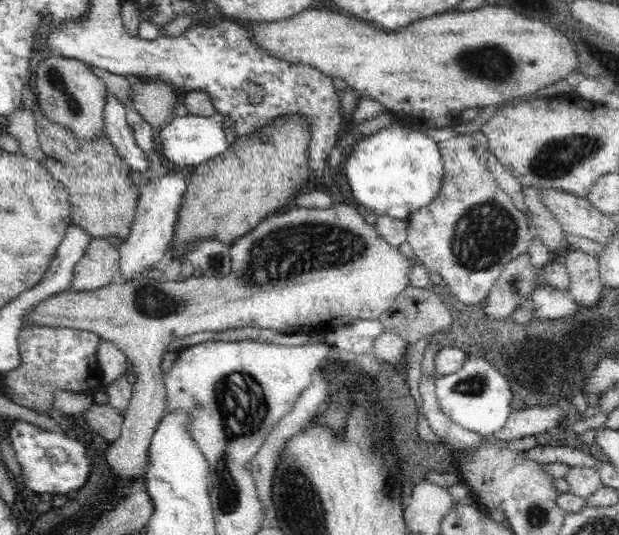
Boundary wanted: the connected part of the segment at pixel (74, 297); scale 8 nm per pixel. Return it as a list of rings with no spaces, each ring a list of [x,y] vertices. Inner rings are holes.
[[[335,205],[333,208],[325,210],[319,208],[308,209],[295,207],[285,214],[269,216],[265,221],[258,224],[256,228],[253,228],[252,231],[237,237],[230,243],[229,258],[230,271],[228,274],[221,276],[202,274],[199,277],[190,276],[183,281],[178,281],[176,279],[168,280],[165,278],[160,280],[154,279],[148,277],[147,274],[144,273],[140,275],[139,278],[132,279],[132,281],[125,282],[122,285],[110,283],[89,292],[61,292],[57,294],[56,297],[46,299],[44,303],[36,305],[36,307],[26,315],[25,325],[36,323],[48,326],[62,326],[98,334],[102,339],[112,342],[128,356],[129,364],[132,366],[129,371],[136,376],[135,383],[132,386],[133,393],[130,403],[128,403],[128,409],[126,409],[126,417],[123,419],[119,438],[105,450],[107,466],[110,468],[111,475],[113,475],[115,479],[122,479],[123,481],[131,481],[131,483],[134,483],[134,481],[138,481],[138,479],[142,477],[147,467],[147,453],[153,431],[156,429],[159,419],[163,416],[163,411],[167,408],[167,393],[160,375],[160,364],[162,361],[162,353],[168,349],[168,345],[170,345],[172,341],[184,339],[184,337],[199,333],[222,333],[222,331],[228,331],[228,329],[246,329],[246,327],[254,327],[254,329],[274,329],[274,331],[280,331],[280,333],[295,331],[295,333],[321,335],[332,332],[336,328],[358,319],[379,319],[380,315],[382,315],[385,310],[392,307],[394,299],[396,299],[406,287],[410,286],[410,271],[412,271],[412,267],[415,267],[418,263],[415,257],[410,258],[410,256],[406,256],[404,253],[400,252],[399,246],[394,246],[386,241],[386,239],[381,238],[376,227],[368,223],[366,216],[360,215],[354,207],[348,207],[348,205]]]

